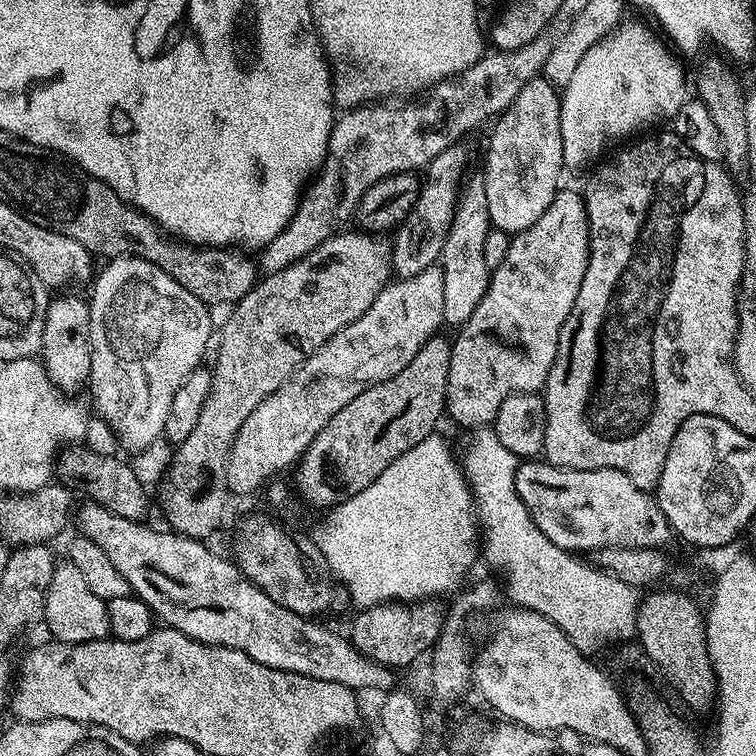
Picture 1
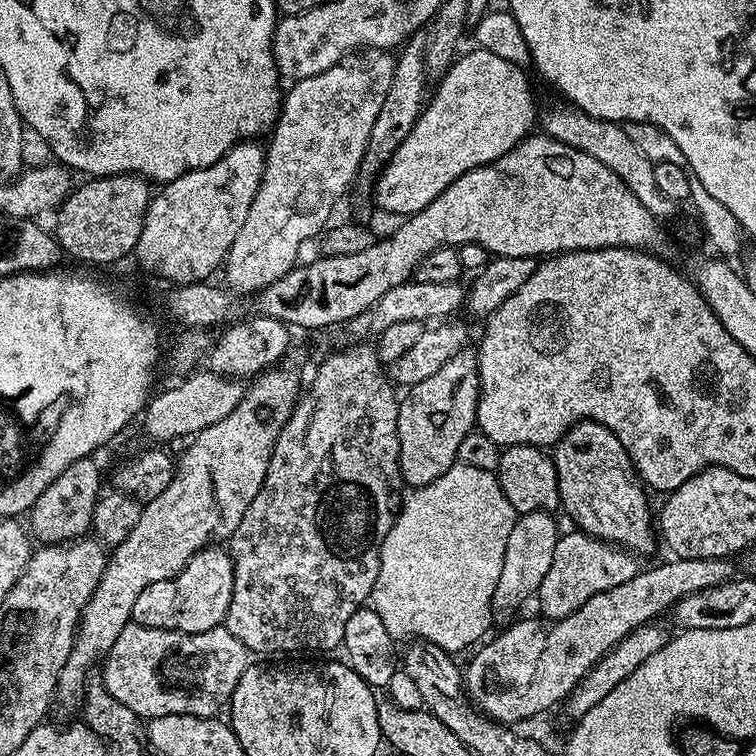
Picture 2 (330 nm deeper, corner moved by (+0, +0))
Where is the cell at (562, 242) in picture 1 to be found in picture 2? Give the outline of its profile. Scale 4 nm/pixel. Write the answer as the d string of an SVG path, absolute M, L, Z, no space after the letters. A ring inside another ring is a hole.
M475 351L454 354L430 378L411 385L403 393L398 410L398 458L400 478L415 490L442 478L457 463L462 438L476 428L476 407L480 397L480 365Z

